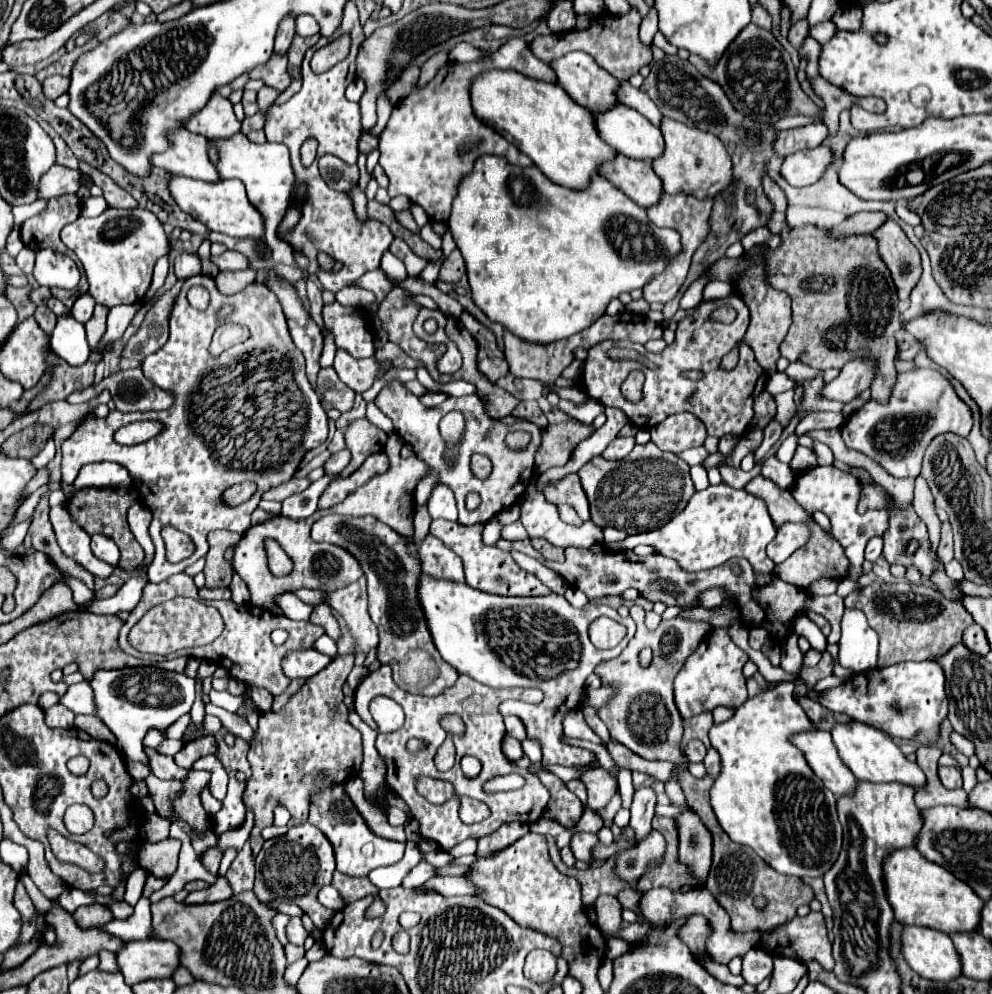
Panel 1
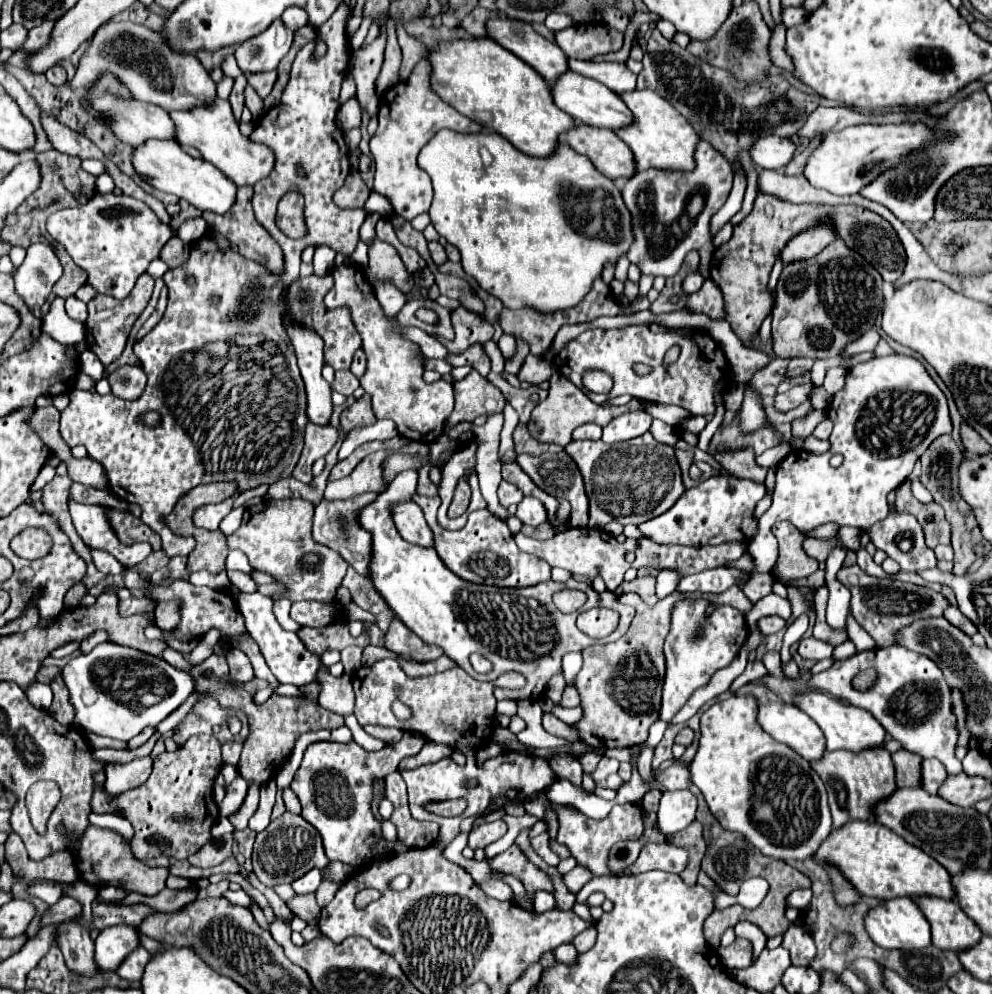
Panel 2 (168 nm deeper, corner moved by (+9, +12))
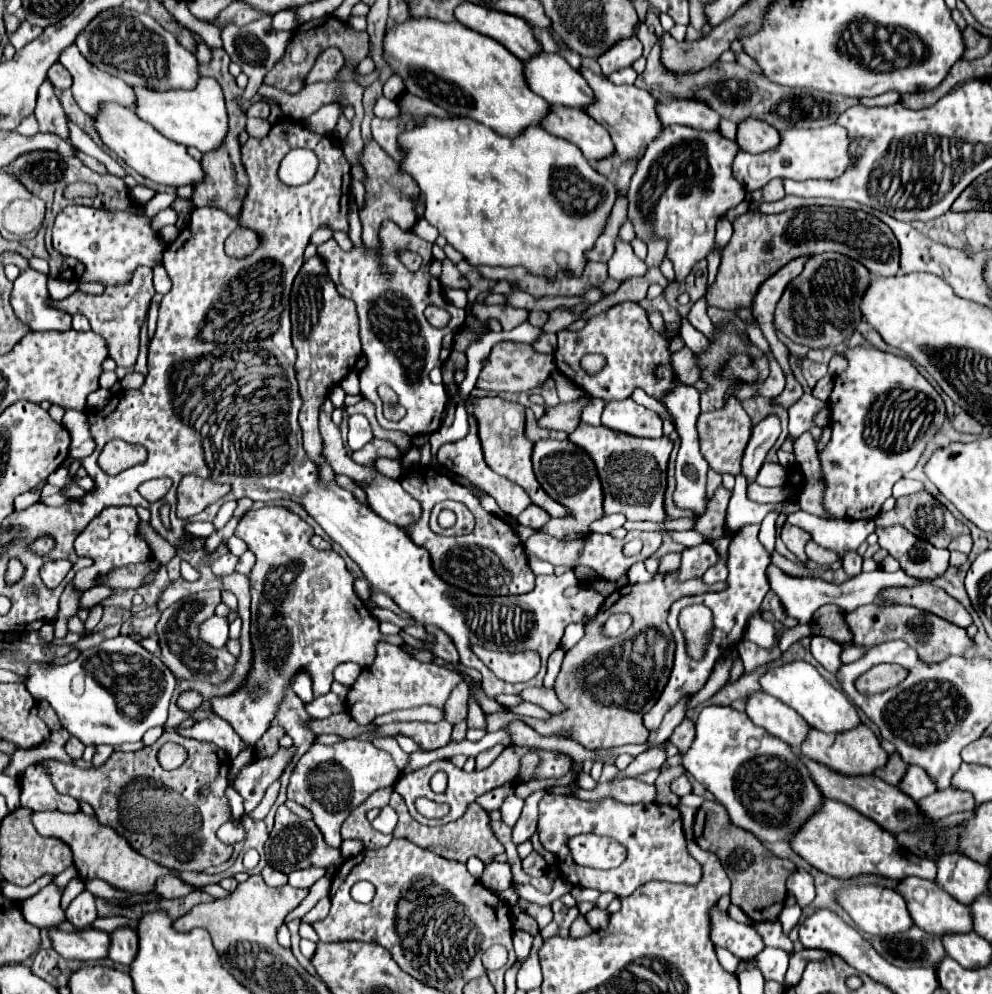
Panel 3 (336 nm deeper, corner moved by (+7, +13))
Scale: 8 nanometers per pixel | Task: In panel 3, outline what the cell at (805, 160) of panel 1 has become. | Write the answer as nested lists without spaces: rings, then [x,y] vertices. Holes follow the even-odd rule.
[[[746,118],[738,126],[736,142],[738,142],[738,146],[744,152],[750,152],[750,154],[766,152],[768,148],[776,148],[776,144],[778,144],[778,130],[774,130],[764,120]]]

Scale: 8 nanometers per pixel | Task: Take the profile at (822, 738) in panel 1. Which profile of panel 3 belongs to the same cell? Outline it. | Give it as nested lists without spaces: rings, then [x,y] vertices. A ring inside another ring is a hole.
[[[756,692],[748,696],[746,714],[754,724],[766,728],[772,736],[780,738],[792,748],[798,748],[802,744],[810,728],[804,720],[800,720],[800,714],[796,714],[790,706],[766,692]]]

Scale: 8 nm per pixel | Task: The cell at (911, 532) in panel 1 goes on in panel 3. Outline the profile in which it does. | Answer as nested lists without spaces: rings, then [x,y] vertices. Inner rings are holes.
[[[900,526],[876,528],[880,548],[888,550],[900,562],[900,568],[916,580],[936,580],[948,568],[948,550],[938,550],[926,540],[914,538],[910,532],[904,532]]]

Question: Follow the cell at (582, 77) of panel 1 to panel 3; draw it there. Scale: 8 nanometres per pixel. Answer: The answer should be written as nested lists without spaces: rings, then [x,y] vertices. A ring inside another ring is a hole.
[[[464,2],[456,6],[454,18],[484,36],[498,40],[520,60],[528,60],[532,58],[532,54],[542,50],[542,46],[534,38],[534,30],[518,16]]]

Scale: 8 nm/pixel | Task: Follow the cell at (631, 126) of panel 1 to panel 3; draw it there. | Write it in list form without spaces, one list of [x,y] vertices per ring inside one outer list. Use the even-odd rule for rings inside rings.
[[[538,52],[524,62],[524,78],[528,88],[542,96],[548,104],[582,108],[592,102],[592,90],[586,80],[562,56]]]

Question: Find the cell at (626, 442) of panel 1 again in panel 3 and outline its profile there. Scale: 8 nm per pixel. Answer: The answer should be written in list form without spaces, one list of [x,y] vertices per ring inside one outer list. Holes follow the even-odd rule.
[[[632,398],[610,400],[602,412],[602,424],[606,428],[628,432],[640,438],[662,438],[662,420],[656,412],[636,404]]]

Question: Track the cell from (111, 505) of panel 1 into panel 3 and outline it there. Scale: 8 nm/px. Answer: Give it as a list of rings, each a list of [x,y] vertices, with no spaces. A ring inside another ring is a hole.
[[[140,522],[140,532],[144,532],[144,540],[148,540],[154,560],[168,564],[176,556],[176,548],[168,540],[164,540],[148,522]]]

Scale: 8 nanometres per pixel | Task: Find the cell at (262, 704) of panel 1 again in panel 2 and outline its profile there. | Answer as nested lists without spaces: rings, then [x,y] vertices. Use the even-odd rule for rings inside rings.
[[[232,647],[226,653],[226,659],[228,659],[228,665],[230,665],[230,679],[234,683],[248,683],[248,681],[252,681],[256,677],[250,659],[240,649]]]

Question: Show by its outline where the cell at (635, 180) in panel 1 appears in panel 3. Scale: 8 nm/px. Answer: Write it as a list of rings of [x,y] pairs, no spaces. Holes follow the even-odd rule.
[[[550,106],[540,126],[544,126],[550,134],[576,144],[586,156],[586,160],[590,160],[590,164],[614,152],[614,144],[606,128],[592,120],[584,110],[568,106]]]

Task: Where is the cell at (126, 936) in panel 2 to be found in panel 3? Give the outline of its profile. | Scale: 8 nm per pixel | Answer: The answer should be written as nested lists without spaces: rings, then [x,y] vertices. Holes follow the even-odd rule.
[[[48,926],[48,938],[52,948],[66,960],[102,960],[108,954],[108,932],[94,928],[62,932],[56,926]]]

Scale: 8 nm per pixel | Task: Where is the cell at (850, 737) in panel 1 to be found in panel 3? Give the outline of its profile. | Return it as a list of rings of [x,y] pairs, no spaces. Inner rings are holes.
[[[796,660],[790,664],[782,664],[778,668],[770,668],[760,678],[760,686],[764,692],[776,696],[778,700],[794,708],[812,728],[818,728],[822,732],[846,732],[860,724],[856,708],[850,704],[850,700],[838,688],[826,682],[820,676],[820,672],[808,662]]]

